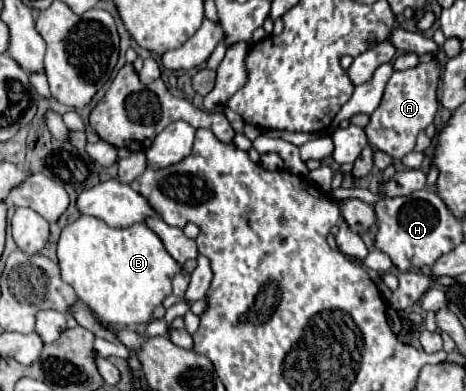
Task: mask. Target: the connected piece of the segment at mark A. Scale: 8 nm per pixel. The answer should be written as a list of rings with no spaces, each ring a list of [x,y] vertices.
[[[439,60],[421,62],[409,70],[395,70],[385,86],[385,94],[377,110],[371,114],[371,122],[365,128],[365,134],[373,146],[387,152],[393,160],[401,160],[415,146],[417,134],[425,130],[437,112],[437,82],[439,82]]]

